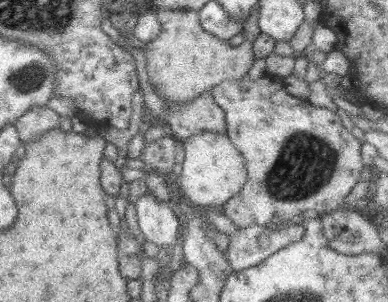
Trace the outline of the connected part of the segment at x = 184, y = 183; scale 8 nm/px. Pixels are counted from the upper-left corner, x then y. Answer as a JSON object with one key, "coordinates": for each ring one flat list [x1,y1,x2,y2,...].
{"coordinates":[[212,131,197,133,181,142,184,153,179,189,181,198,198,208,221,210,246,183,248,173,241,152,226,135]]}

